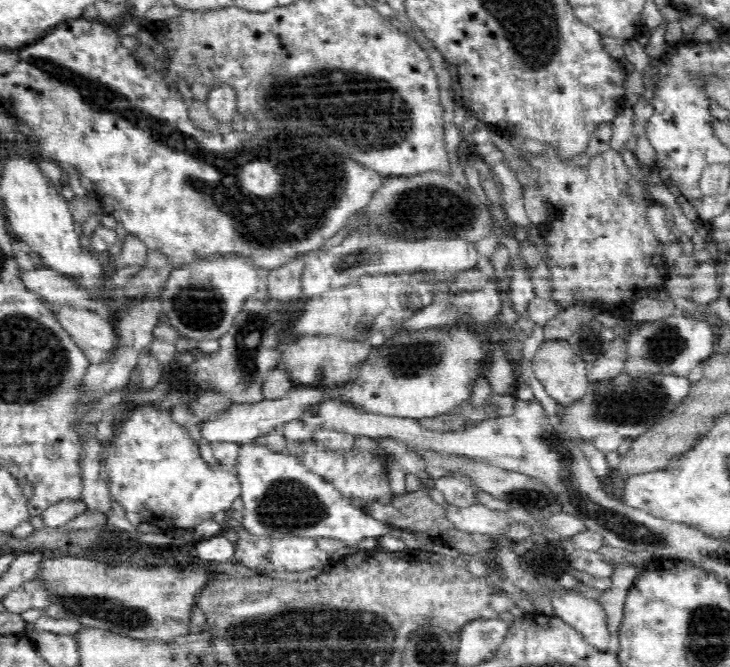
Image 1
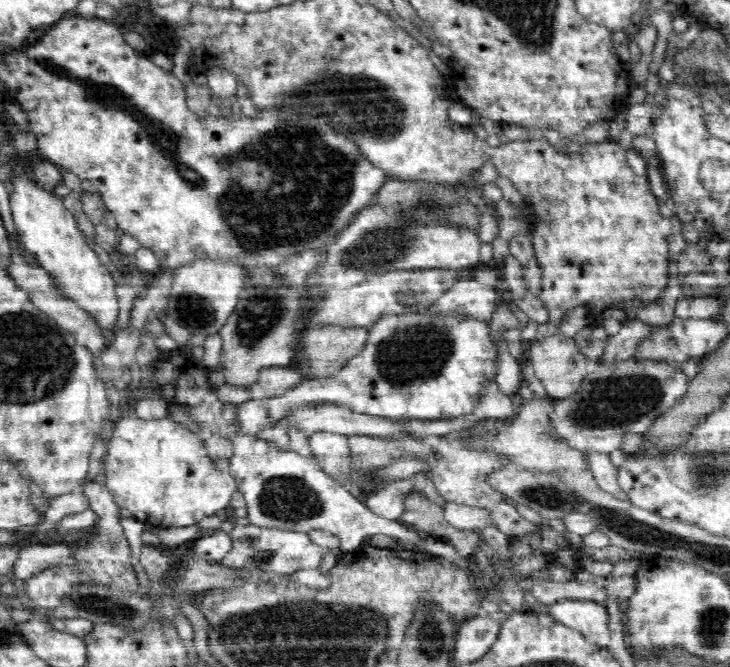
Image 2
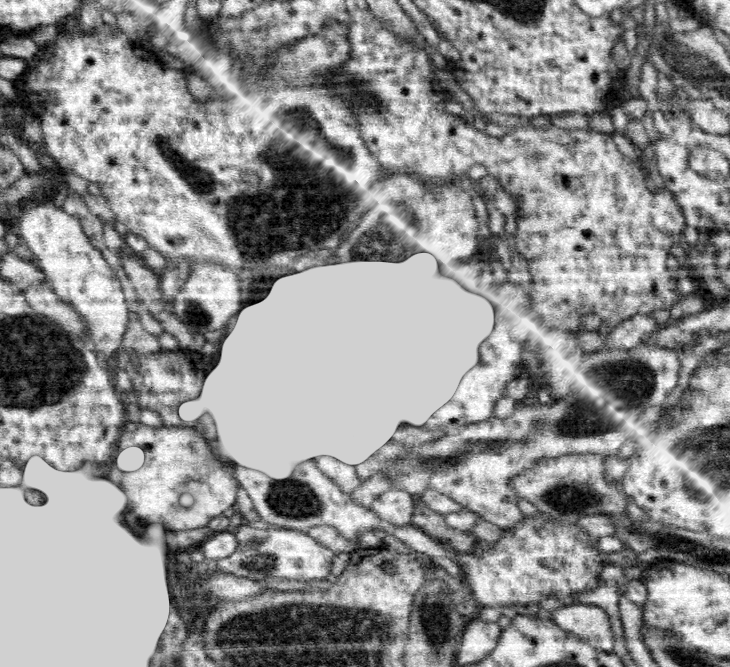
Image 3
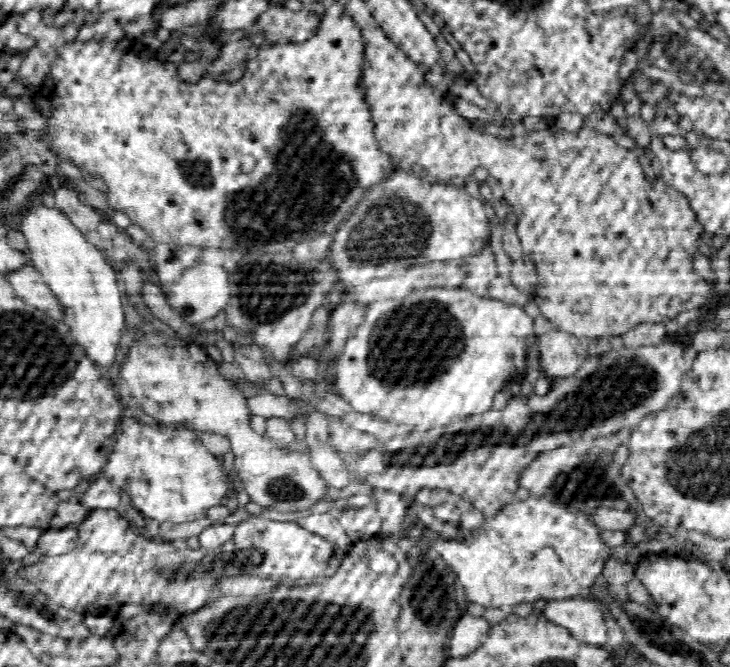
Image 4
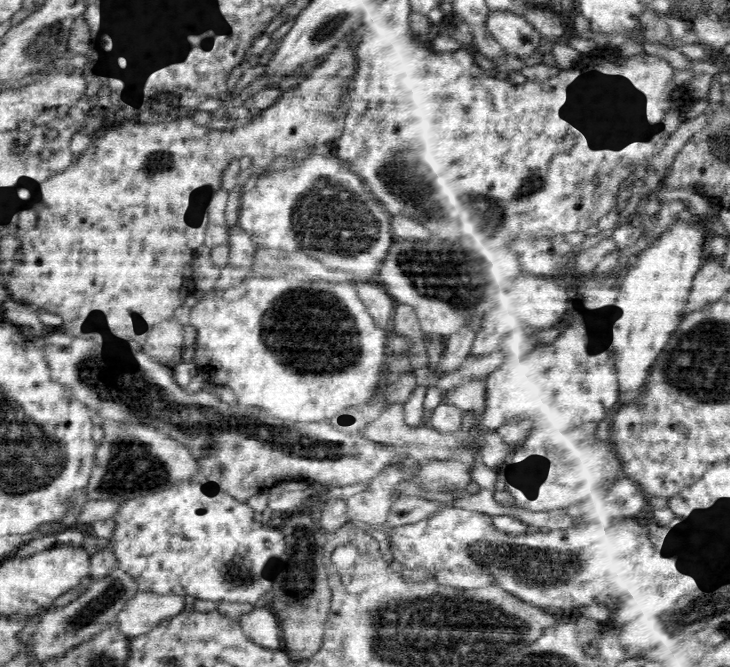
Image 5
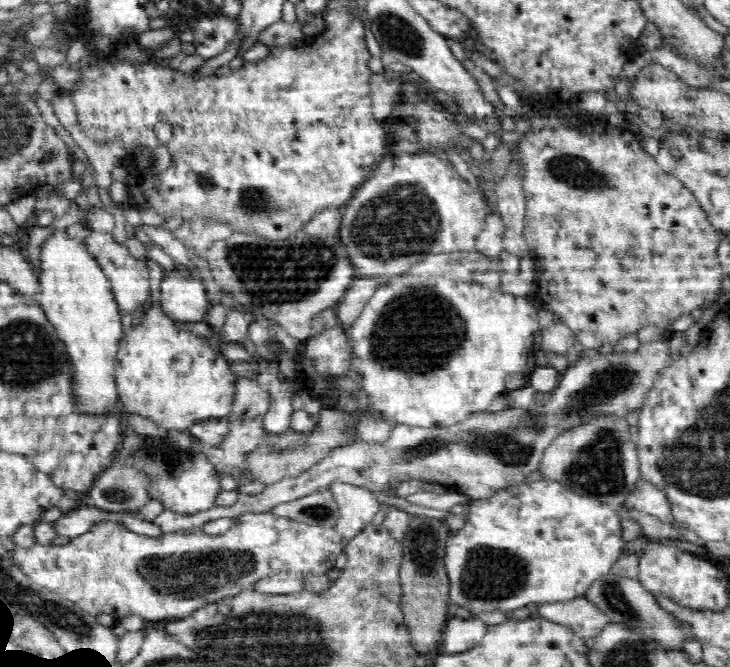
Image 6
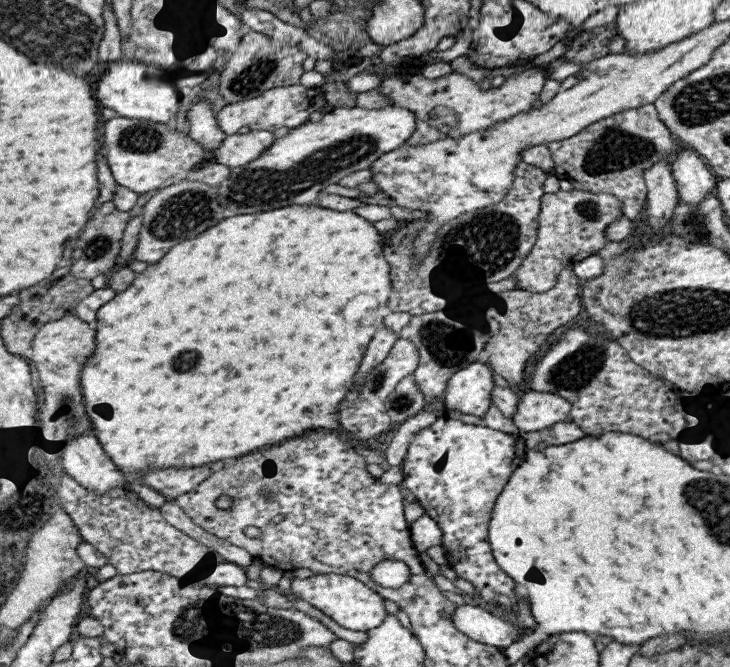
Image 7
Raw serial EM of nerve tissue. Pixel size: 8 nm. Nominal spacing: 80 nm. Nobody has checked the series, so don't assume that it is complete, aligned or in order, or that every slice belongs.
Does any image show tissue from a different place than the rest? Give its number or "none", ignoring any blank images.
7

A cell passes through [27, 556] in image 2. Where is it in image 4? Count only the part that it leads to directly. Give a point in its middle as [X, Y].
[61, 542]

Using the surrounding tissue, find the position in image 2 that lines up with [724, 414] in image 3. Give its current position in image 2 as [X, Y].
[729, 419]

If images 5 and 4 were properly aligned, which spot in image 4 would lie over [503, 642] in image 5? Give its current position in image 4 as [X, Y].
[223, 649]

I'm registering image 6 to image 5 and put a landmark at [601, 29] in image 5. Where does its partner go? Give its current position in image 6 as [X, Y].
[131, 22]

